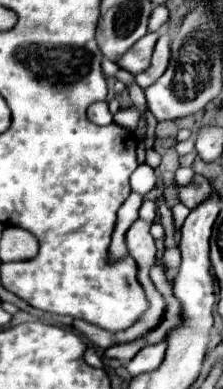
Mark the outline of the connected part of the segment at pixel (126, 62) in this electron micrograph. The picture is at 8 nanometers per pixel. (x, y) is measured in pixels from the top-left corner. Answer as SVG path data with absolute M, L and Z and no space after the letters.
M147 33L145 37L141 37L125 55L123 59L119 61L119 65L123 69L127 69L129 73L139 73L139 71L145 71L149 67L149 61L151 61L151 53L153 53L153 47L157 43L157 33Z

